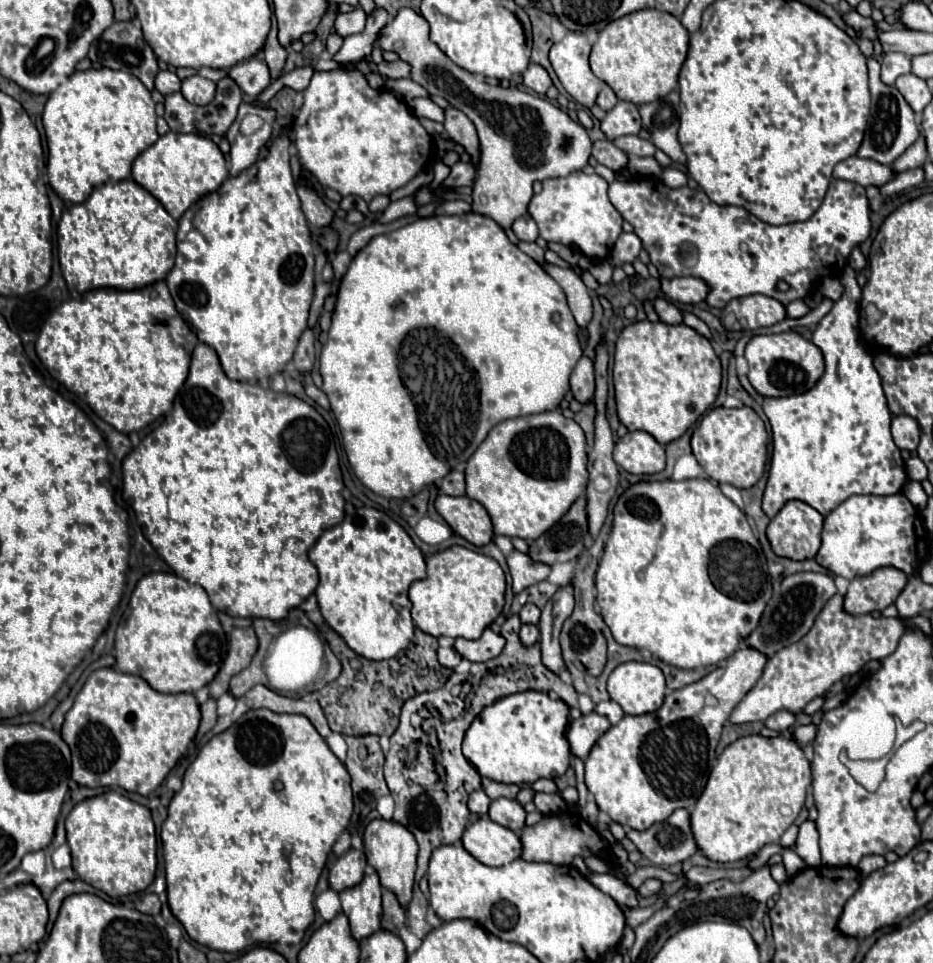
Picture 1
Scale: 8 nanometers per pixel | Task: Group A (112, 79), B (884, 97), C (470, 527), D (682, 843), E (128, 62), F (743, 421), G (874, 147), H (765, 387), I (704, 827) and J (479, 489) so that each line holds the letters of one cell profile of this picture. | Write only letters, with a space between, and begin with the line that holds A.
A
B G
C
D
E
F
H
I
J

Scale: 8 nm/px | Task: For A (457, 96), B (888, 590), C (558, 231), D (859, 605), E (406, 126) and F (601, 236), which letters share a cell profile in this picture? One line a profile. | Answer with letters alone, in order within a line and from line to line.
A
B D
C F
E

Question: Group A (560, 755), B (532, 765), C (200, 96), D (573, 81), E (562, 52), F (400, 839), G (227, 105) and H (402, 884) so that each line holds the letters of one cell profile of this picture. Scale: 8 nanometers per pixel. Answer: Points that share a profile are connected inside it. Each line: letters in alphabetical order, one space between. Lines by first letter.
A B
C
D E
F H
G

